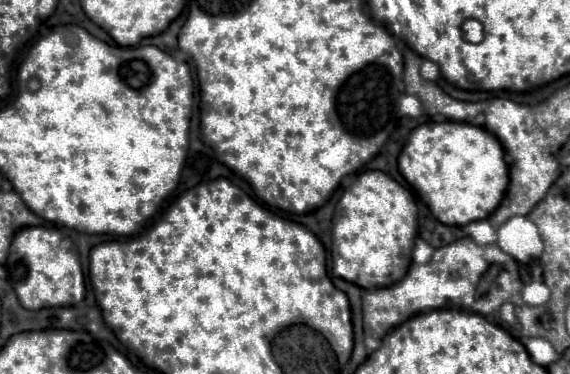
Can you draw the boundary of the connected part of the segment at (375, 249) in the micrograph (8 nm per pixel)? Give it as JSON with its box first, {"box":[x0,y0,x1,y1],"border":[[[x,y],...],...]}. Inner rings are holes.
{"box":[332,171,418,289],"border":[[[364,171],[358,179],[344,191],[342,199],[336,205],[336,213],[332,219],[332,273],[342,277],[358,287],[372,289],[372,287],[390,287],[398,283],[410,263],[412,263],[412,249],[418,231],[418,209],[412,192],[396,183],[384,171]]]}

